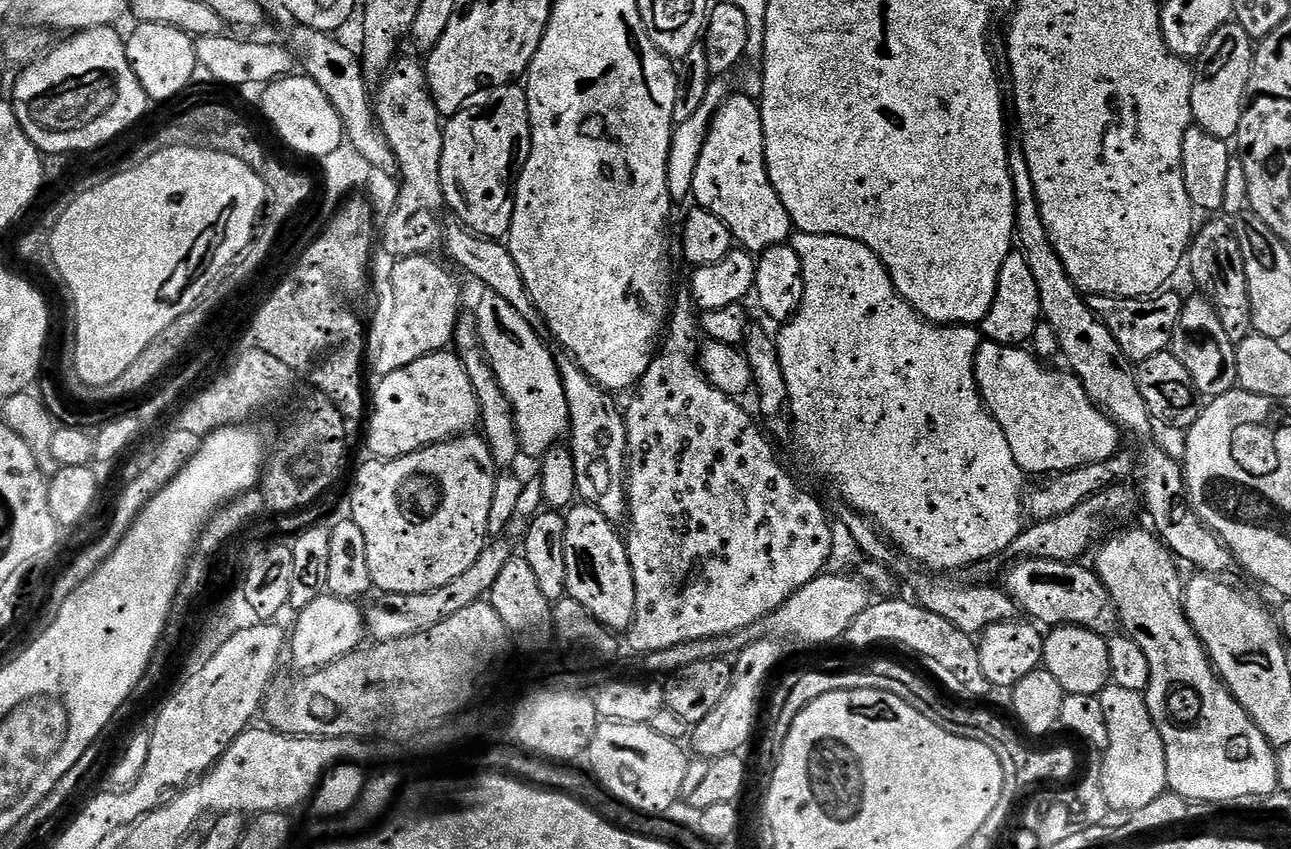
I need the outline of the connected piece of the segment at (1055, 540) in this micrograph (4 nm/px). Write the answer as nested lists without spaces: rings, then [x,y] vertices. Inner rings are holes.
[[[1113,486],[1107,491],[1102,491],[1088,500],[1082,501],[1076,509],[1062,514],[1061,517],[1029,523],[1024,531],[1018,534],[1018,538],[1014,538],[1007,555],[1012,556],[1013,561],[1028,559],[1056,560],[1058,563],[1079,561],[1081,559],[1079,556],[1088,547],[1091,549],[1097,543],[1096,535],[1103,530],[1108,516],[1120,520],[1123,516],[1135,514],[1136,504],[1138,508],[1138,496],[1135,491],[1132,493],[1126,487],[1128,486]]]

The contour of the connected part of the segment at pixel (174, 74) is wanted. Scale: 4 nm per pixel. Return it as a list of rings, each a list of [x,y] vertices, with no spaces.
[[[141,24],[135,25],[132,37],[127,37],[128,57],[132,63],[132,69],[140,85],[144,87],[144,93],[149,101],[172,100],[192,80],[192,75],[198,72],[196,63],[196,46],[193,37],[178,30],[174,26],[165,24]]]

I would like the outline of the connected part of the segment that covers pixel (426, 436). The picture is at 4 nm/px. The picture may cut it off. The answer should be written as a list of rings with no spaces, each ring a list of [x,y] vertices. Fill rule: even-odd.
[[[455,351],[431,352],[418,358],[418,362],[393,368],[390,374],[380,376],[378,382],[376,393],[370,396],[371,412],[366,424],[366,440],[368,436],[368,448],[372,451],[369,453],[377,460],[396,460],[430,444],[441,444],[454,436],[471,433],[479,425],[478,398],[474,386],[470,386],[470,374],[466,374],[464,363]]]

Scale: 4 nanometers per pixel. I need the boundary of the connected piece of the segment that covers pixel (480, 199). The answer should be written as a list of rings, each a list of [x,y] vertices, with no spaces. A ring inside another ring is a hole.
[[[515,83],[496,86],[485,98],[477,99],[460,109],[444,124],[444,145],[440,163],[440,181],[444,191],[445,205],[456,211],[455,219],[479,236],[507,237],[516,209],[516,180],[522,165],[530,154],[532,123],[528,117],[528,94]]]

